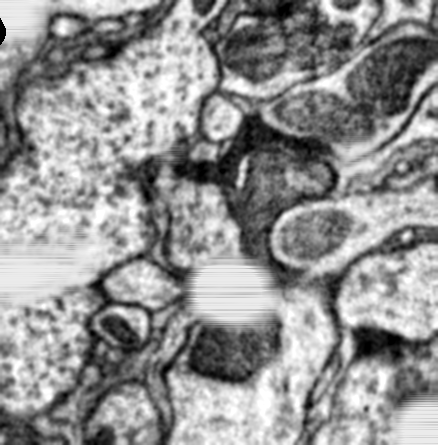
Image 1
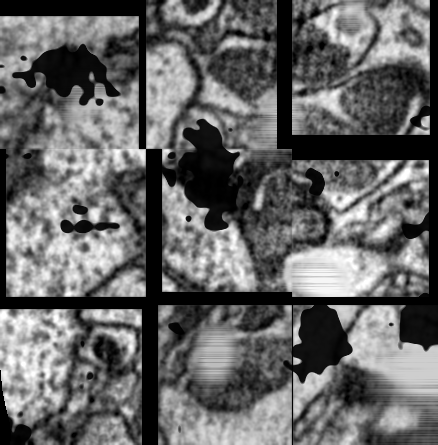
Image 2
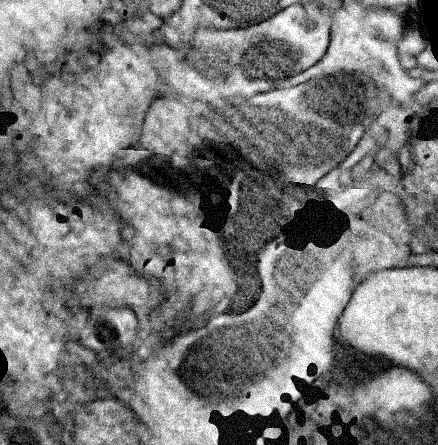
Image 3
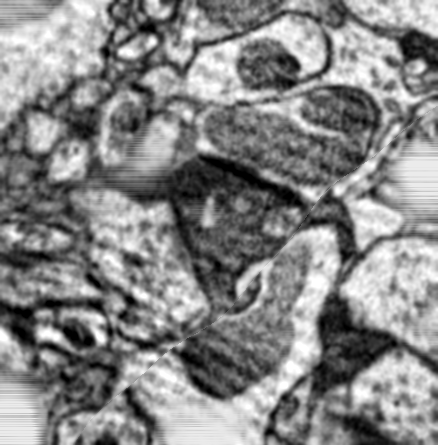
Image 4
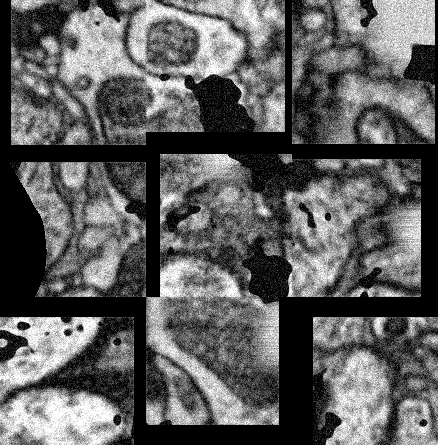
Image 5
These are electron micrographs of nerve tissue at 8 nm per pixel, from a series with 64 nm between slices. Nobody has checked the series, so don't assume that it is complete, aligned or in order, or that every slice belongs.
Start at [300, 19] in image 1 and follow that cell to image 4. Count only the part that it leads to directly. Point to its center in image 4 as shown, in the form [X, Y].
[249, 68]

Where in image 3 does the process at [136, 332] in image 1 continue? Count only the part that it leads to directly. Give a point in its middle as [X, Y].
[101, 329]

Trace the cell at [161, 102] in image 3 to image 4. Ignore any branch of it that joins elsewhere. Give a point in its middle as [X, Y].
[164, 131]

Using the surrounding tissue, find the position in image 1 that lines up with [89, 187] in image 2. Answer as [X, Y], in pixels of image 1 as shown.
[96, 177]

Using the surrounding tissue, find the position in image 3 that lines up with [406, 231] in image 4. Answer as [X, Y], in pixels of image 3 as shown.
[413, 263]

